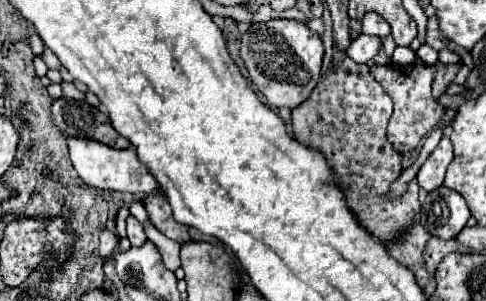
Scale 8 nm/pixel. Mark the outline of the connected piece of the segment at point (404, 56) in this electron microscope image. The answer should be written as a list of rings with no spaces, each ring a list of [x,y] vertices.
[[[397,47],[393,57],[391,57],[391,61],[397,63],[397,65],[401,65],[401,63],[403,65],[411,65],[411,63],[417,61],[417,53],[413,49],[409,49],[409,47]]]

